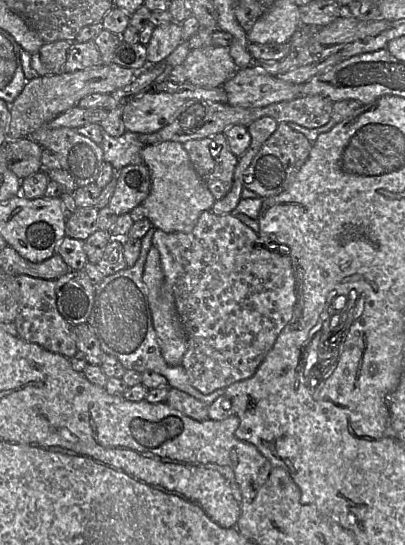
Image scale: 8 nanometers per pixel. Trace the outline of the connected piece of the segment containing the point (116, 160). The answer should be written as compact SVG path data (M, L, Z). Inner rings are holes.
M102 129L103 160L110 163L115 171L127 165L143 163L140 152L144 144L140 141L140 134L125 131L119 137L112 137Z

